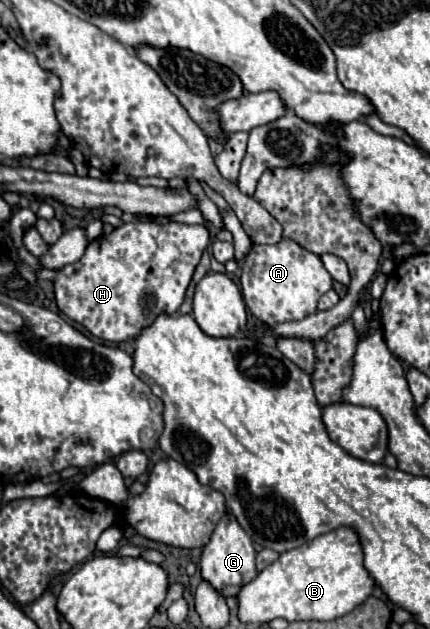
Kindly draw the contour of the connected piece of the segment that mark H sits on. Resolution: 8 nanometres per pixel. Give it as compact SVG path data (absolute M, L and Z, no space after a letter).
M129 222L115 228L109 236L93 240L83 258L75 264L69 264L61 270L42 268L36 272L37 278L47 278L55 284L55 302L59 310L71 320L83 324L93 336L107 342L121 342L135 338L147 324L159 314L173 314L179 310L185 298L185 290L191 282L193 270L201 260L203 250L207 248L211 236L205 226L187 226L187 224L145 224Z

